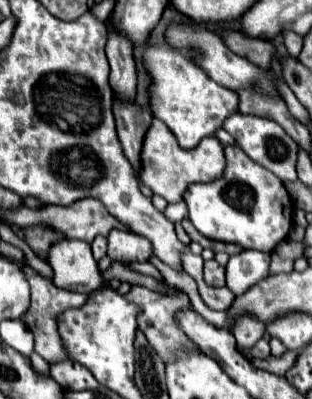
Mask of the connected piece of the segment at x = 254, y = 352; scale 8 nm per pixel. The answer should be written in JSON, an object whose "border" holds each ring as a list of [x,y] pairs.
{"border":[[[263,338],[260,339],[253,348],[251,348],[250,350],[241,351],[241,353],[248,359],[262,359],[271,355],[269,343]]]}

